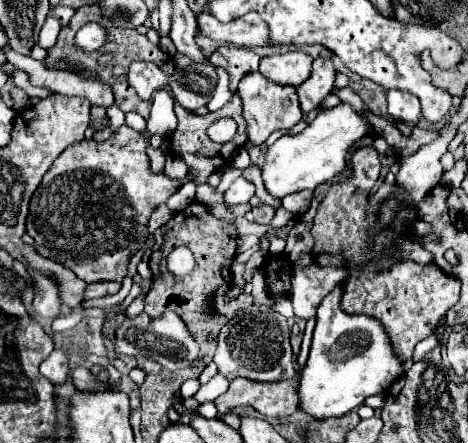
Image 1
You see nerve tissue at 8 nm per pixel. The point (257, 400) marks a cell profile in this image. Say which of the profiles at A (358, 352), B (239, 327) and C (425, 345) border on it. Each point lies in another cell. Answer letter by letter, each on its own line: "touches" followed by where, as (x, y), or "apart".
A: touches (297, 394)
B: touches (262, 380)
C: apart

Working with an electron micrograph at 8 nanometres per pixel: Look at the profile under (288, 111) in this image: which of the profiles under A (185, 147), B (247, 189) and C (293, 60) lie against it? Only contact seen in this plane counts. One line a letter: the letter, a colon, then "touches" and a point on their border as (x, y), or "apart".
A: touches (243, 117)
B: apart
C: touches (275, 82)

